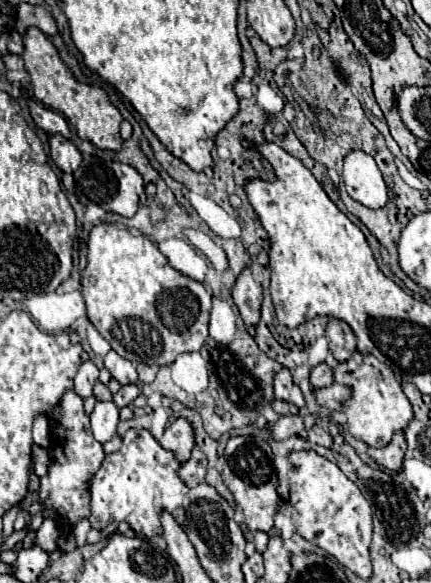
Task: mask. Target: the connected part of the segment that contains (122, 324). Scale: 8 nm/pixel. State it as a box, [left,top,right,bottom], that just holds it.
[81,223,212,375]

